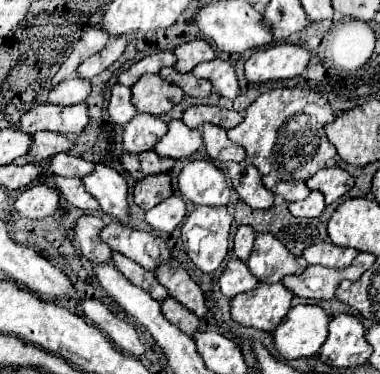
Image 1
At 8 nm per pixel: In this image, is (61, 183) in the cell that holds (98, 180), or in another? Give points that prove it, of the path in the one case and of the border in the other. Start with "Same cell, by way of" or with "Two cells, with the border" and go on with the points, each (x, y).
Two cells, with the border (82, 179), (86, 192), (88, 192), (88, 194), (91, 194), (99, 202), (100, 209)

